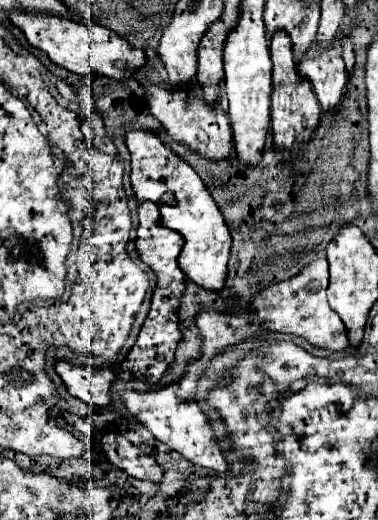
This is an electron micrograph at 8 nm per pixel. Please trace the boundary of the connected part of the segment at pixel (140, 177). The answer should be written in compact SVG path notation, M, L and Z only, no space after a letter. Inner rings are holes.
M127 129L125 143L131 153L131 187L137 199L157 203L161 213L161 225L181 233L185 239L185 245L179 253L181 271L205 289L221 289L227 275L231 235L215 199L203 185L201 177L153 131ZM169 191L175 195L175 205L161 203L161 197Z

